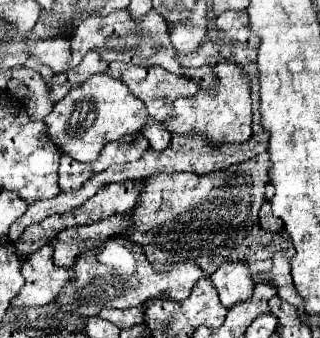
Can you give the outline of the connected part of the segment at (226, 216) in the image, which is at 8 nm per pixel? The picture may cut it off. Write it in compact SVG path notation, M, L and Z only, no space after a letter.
M262 153L232 165L230 173L158 173L142 179L140 203L128 213L130 227L120 237L138 243L154 267L168 267L172 261L194 261L206 275L224 261L270 259L274 251L288 249L292 243L280 233L266 233L258 223L268 169L268 153Z

